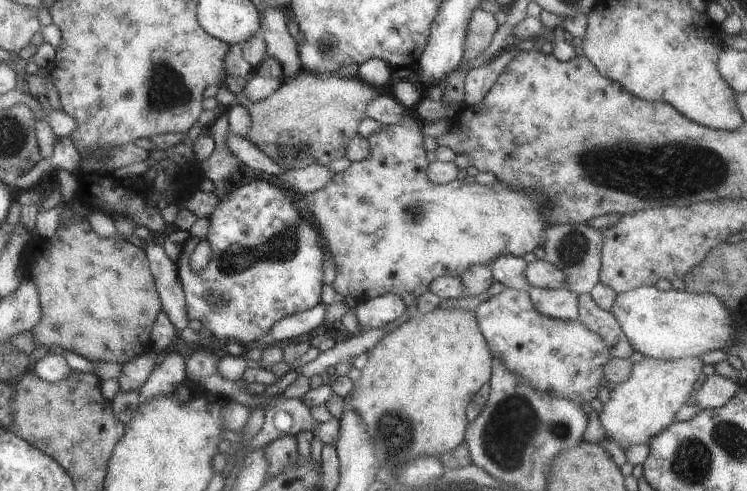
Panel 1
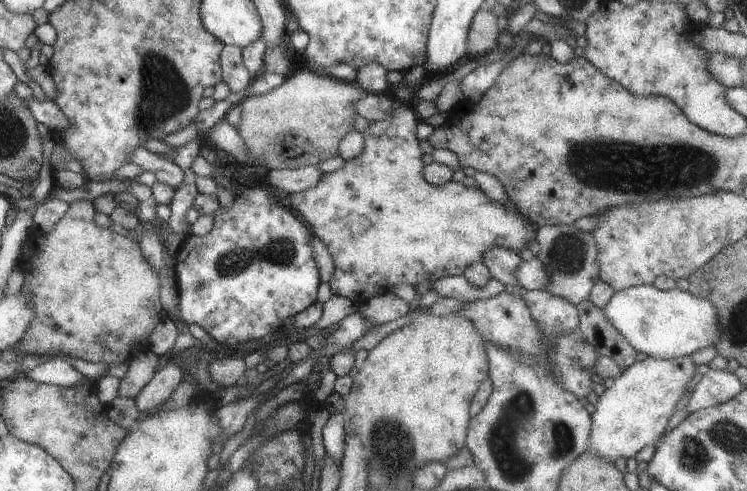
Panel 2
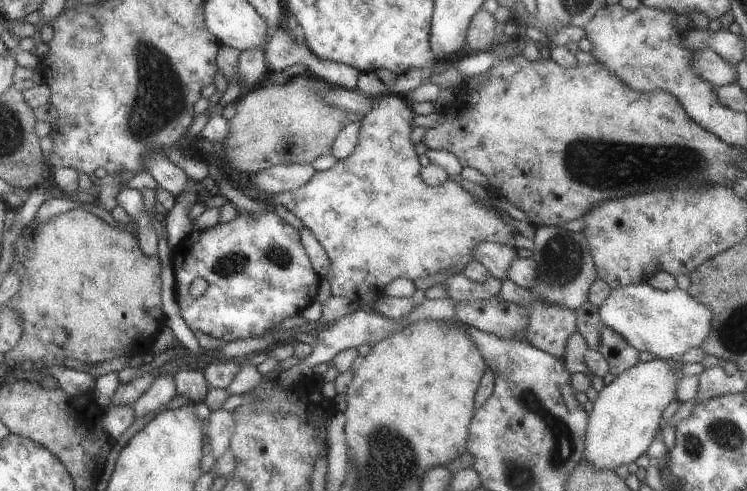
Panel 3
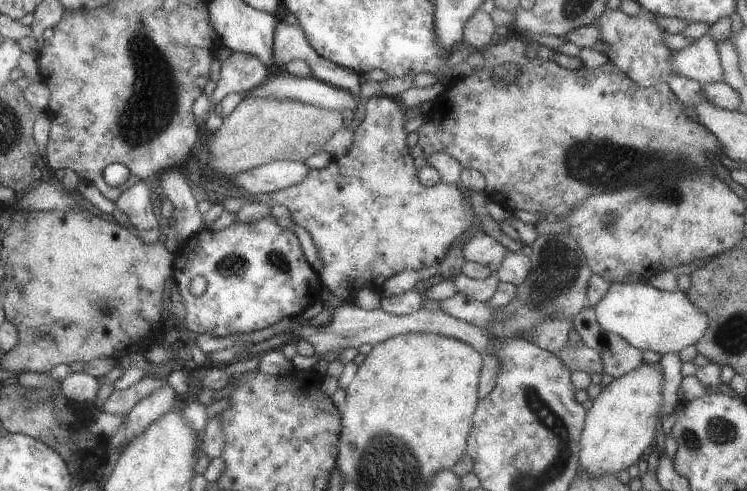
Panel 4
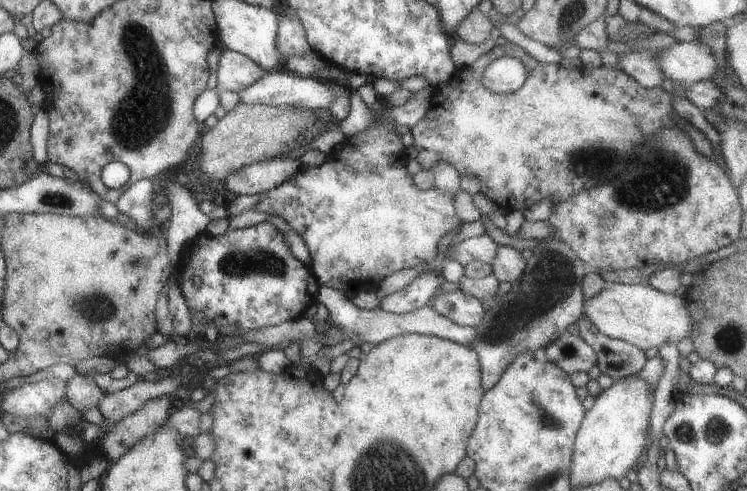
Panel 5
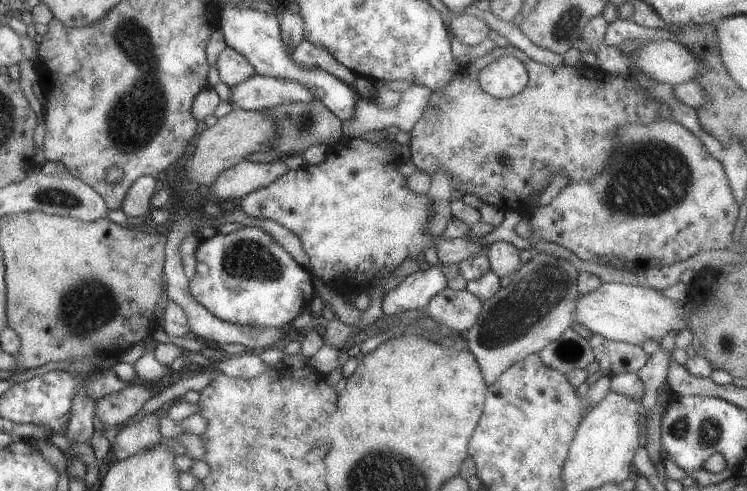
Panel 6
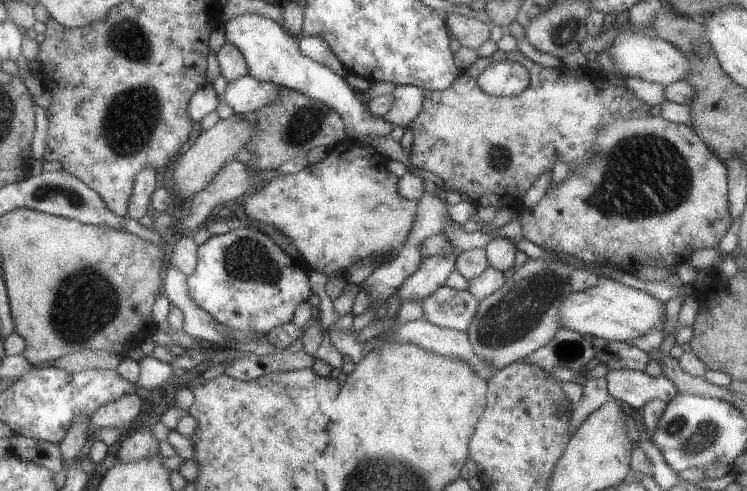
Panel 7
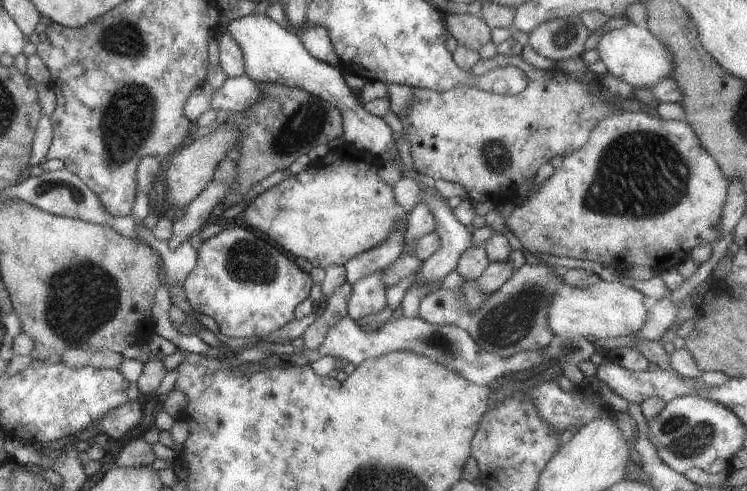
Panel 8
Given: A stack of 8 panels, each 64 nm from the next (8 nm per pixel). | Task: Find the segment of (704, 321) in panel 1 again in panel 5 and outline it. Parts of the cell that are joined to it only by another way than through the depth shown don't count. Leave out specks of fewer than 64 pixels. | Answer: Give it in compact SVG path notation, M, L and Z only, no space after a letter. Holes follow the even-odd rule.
M607 283L592 298L585 299L582 316L596 332L611 339L618 339L637 346L640 350L659 349L666 342L676 344L692 331L690 315L684 300L673 293L663 293L646 285Z

